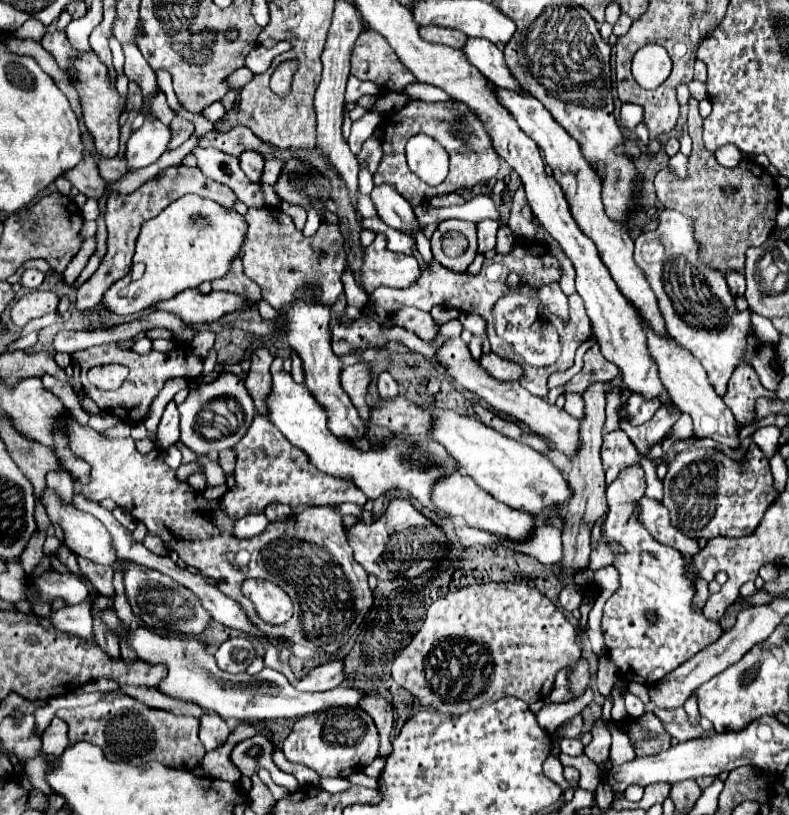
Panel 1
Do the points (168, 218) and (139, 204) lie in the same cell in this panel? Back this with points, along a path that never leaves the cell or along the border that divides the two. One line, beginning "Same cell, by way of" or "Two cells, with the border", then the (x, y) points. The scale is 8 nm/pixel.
Two cells, with the border (136, 247), (136, 240), (139, 238), (143, 223), (155, 218), (163, 209), (166, 209), (183, 195), (197, 194), (202, 197)

